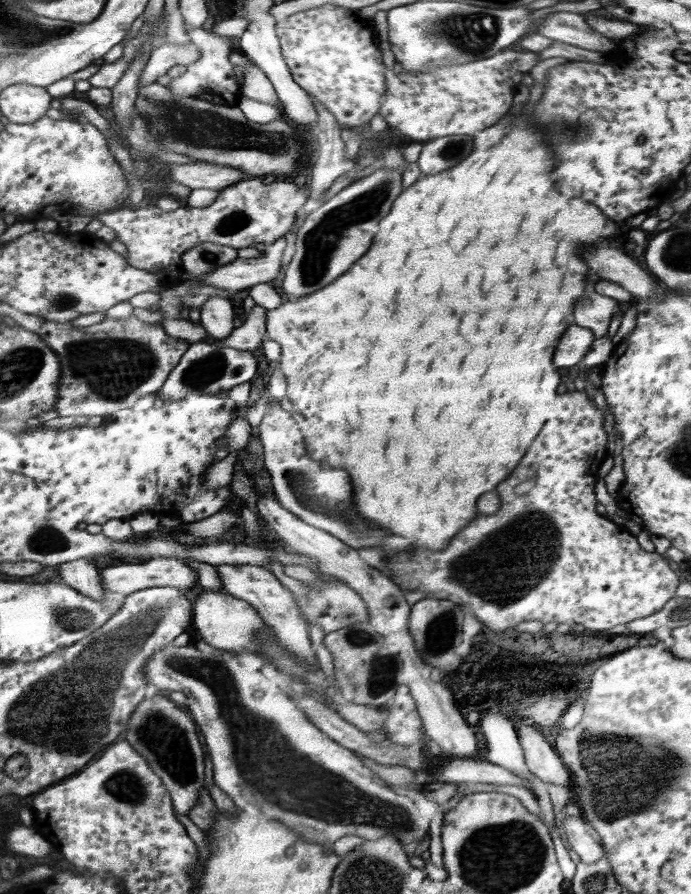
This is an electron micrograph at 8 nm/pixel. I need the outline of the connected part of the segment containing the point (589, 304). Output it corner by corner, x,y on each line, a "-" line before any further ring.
586,292
574,308
574,324
592,331
595,339
607,337
612,317
618,314
619,301
594,292

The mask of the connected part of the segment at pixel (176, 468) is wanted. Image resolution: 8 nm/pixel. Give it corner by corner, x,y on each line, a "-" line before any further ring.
204,392
190,393
180,400
164,402
160,407
152,406
149,409
145,409
145,411
143,411
142,408
142,411
139,411
138,414
132,412
132,414
130,414
128,418
124,418
122,422
112,422
112,424
104,424
104,426
100,425
97,427
79,426
69,429
57,429
56,431
44,428
32,428
31,430
26,430
40,432
40,442
34,442
32,436
26,438
28,442
16,442
16,436
10,436
8,452
6,452
6,456
4,456
2,462
8,464
8,466
12,466
14,460
18,458
18,474
24,474
24,476
32,478
34,484
38,486
38,490
46,496
46,502
52,504
52,506
56,506
58,510
64,510
64,518
66,518
66,520
68,520
68,518
74,518
78,524
84,522
87,525
102,525
113,518
129,519
140,513
151,513
162,517
177,516
180,521
185,523
198,522
198,520
204,520
204,518
208,518
209,516
212,516
212,514
217,513
220,509
225,507
226,504
230,502
230,498
232,498
231,492
226,491
228,486
225,488
220,487
207,490
207,488
203,486
203,483
208,469
215,462
214,454
216,454
217,449
220,447
216,440
222,438
222,436
226,434
228,426
230,426
230,423
238,416
238,410
237,404
230,397
222,398
222,396
218,396
218,394
206,394

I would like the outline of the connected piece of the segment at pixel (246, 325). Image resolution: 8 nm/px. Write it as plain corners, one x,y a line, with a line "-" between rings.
257,304
252,307
252,312
248,318
241,322
226,339
216,341
218,347
227,347
236,350
246,350
254,353
260,345
266,340
266,324
265,317
267,309

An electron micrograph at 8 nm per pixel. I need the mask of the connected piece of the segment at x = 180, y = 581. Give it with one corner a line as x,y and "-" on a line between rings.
149,557
146,560
132,561
130,563
118,564
118,566
108,566
100,572
101,583
106,592
117,592
126,597
142,589
149,589
157,586
171,586
179,588
183,593
198,588
196,584
197,572
188,566
184,559
174,557

